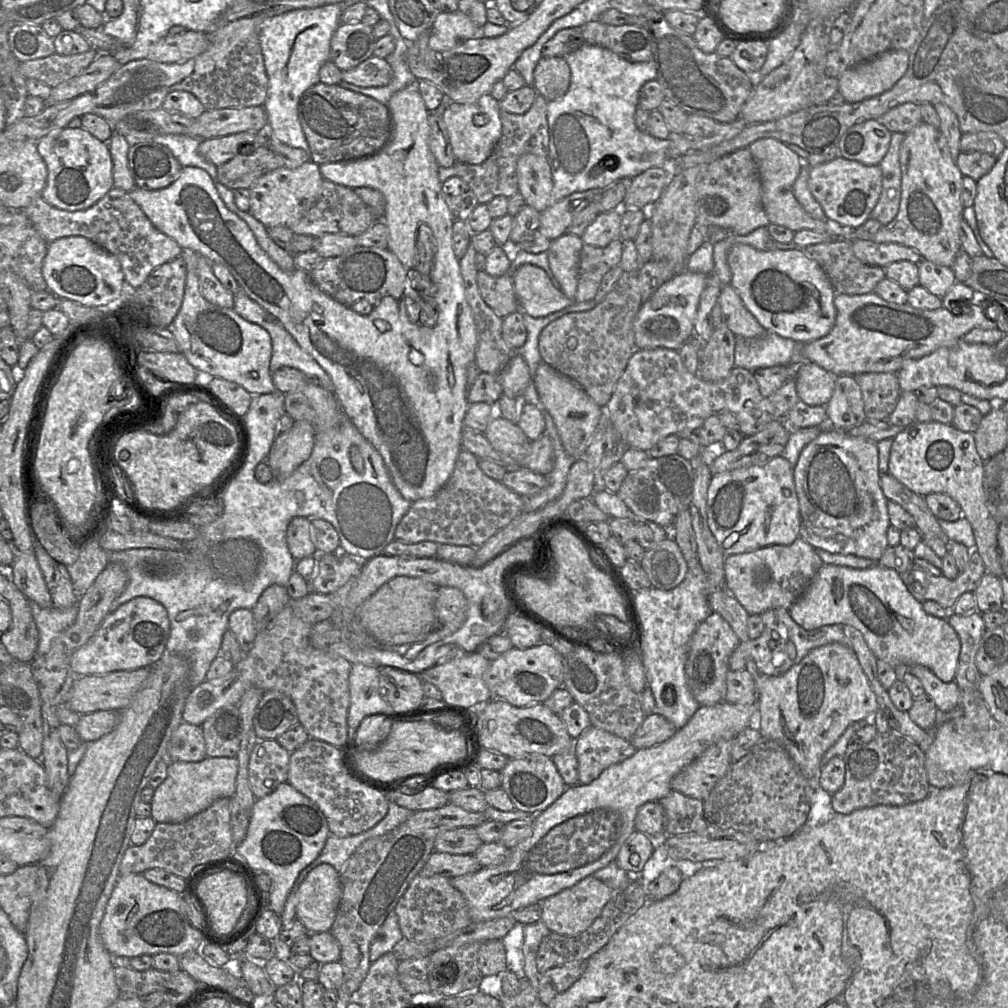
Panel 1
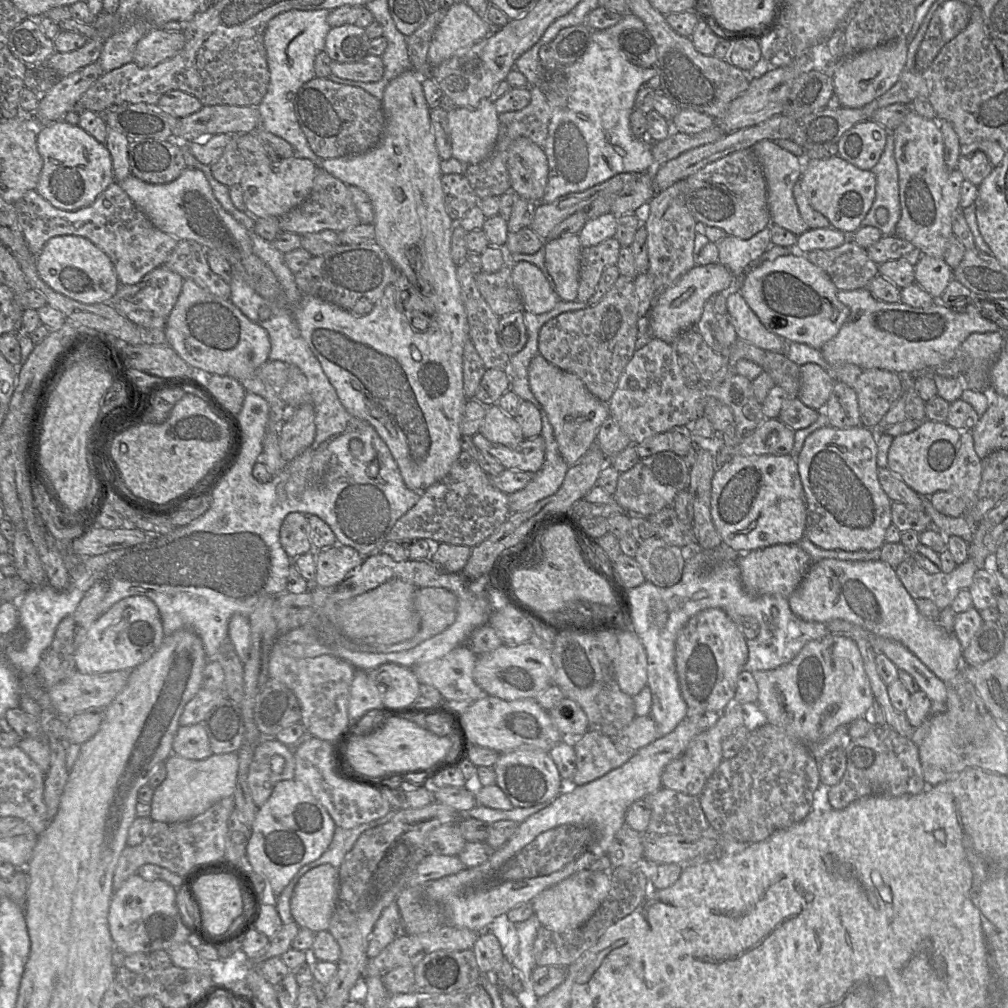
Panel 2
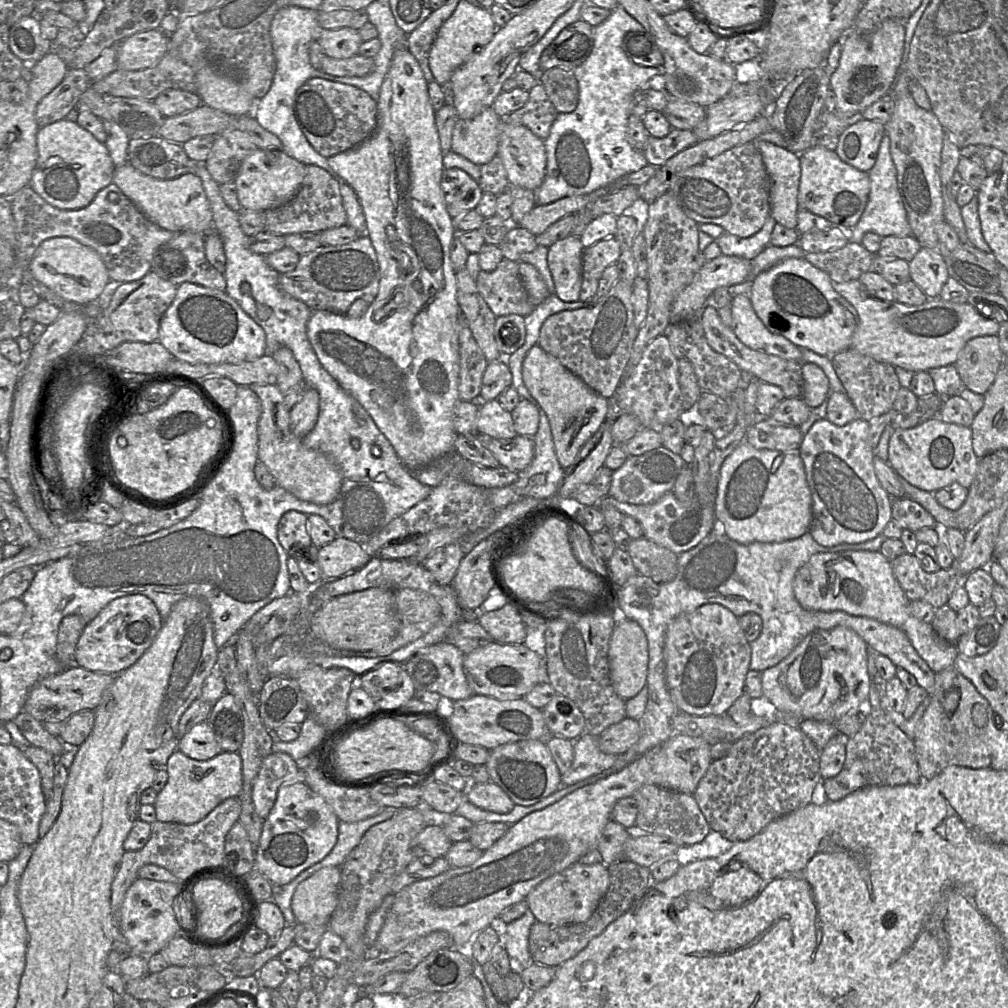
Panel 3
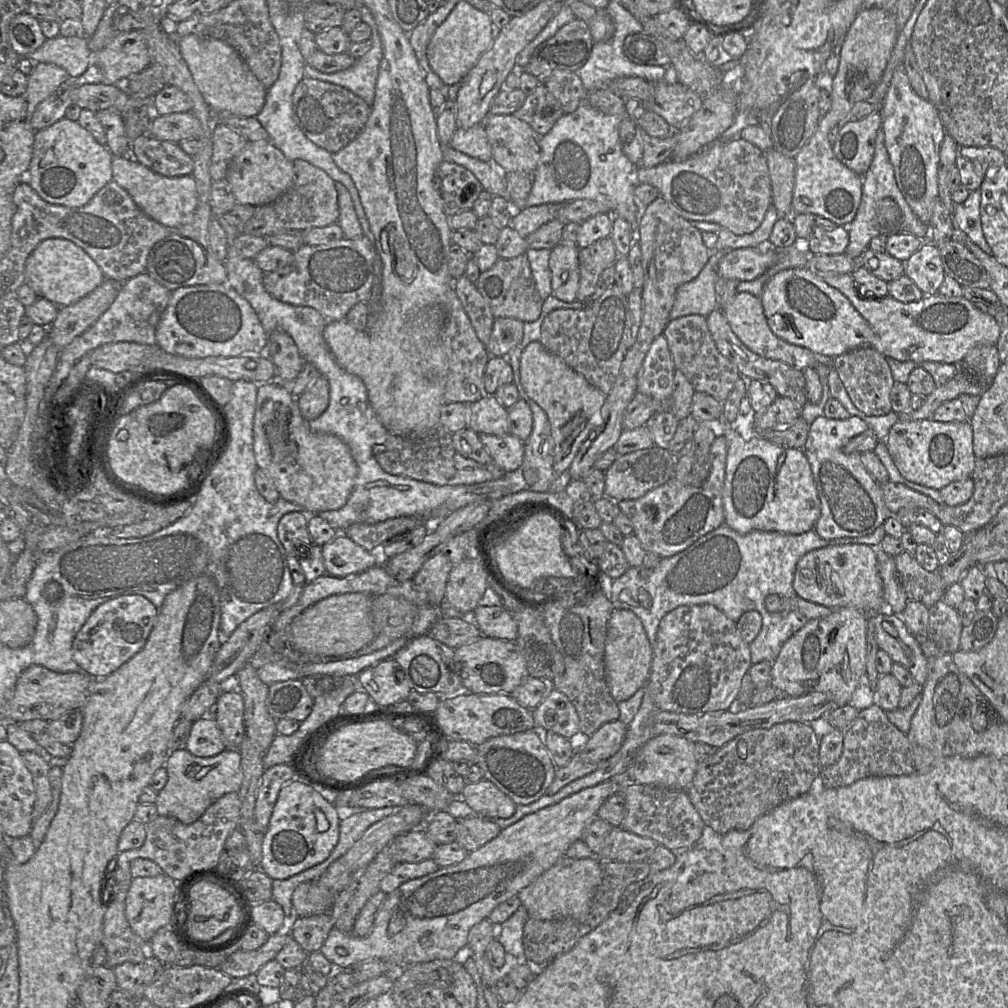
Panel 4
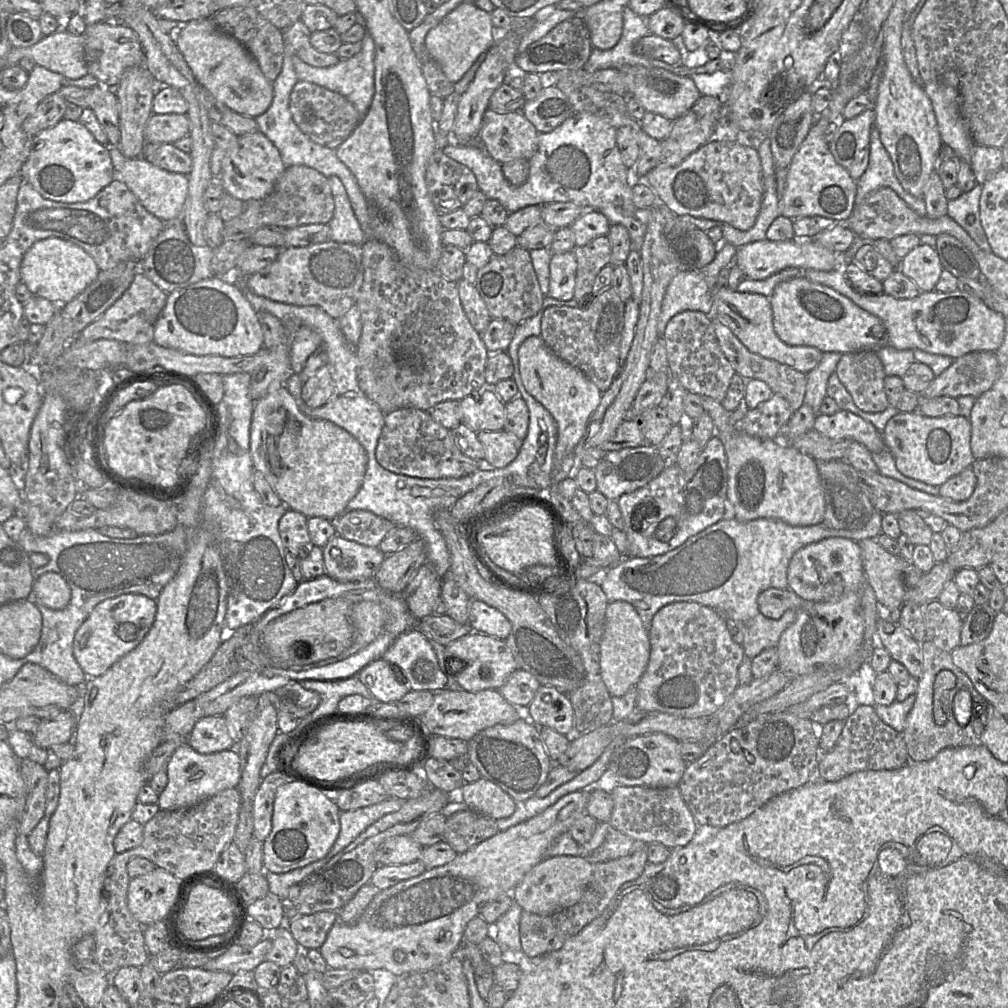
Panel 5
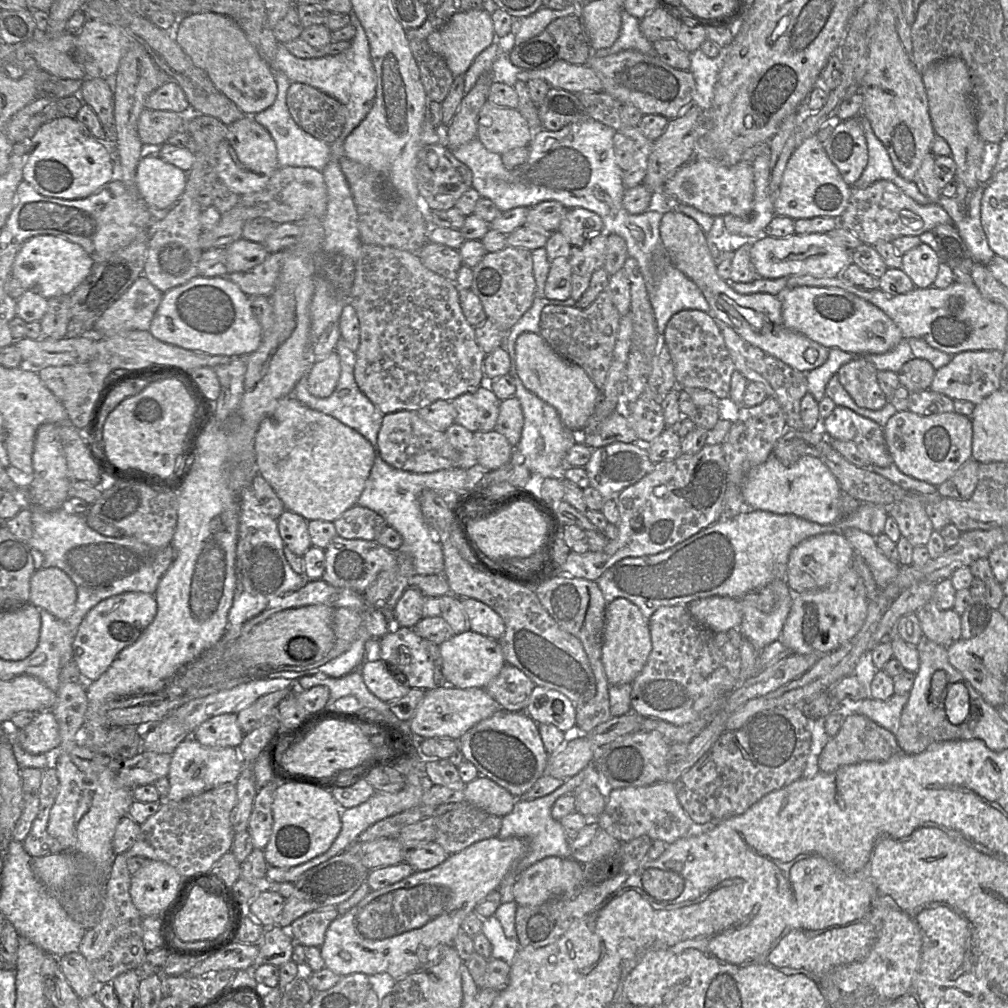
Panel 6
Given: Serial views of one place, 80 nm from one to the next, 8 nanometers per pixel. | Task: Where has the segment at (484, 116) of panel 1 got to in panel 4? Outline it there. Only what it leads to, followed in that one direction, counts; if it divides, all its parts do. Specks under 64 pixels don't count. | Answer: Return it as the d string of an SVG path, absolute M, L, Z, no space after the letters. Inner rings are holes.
M484 123L467 129L457 128L450 140L450 146L473 158L492 162L492 148Z

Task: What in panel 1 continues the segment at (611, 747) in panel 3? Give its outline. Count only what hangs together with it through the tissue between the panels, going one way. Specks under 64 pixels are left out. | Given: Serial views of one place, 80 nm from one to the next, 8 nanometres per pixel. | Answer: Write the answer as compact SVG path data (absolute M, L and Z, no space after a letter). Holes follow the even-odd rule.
M652 713L645 717L629 742L636 749L649 748L667 741L676 732L677 728L665 717Z

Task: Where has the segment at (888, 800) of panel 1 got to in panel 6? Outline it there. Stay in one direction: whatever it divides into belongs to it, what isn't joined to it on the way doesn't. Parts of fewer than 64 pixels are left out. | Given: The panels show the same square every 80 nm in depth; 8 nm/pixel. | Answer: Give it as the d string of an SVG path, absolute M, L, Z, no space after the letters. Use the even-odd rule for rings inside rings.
M853 713L845 717L838 733L823 748L818 757L818 766L824 773L833 773L842 766L861 762L886 762L898 752L901 751L895 734L865 715Z

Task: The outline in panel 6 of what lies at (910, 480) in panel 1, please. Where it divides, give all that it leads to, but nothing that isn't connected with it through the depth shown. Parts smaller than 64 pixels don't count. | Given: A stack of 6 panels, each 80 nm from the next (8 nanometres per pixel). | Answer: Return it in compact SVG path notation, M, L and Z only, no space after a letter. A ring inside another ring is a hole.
M909 410L896 412L884 427L893 462L905 475L939 486L972 457L972 422L956 412L921 416Z

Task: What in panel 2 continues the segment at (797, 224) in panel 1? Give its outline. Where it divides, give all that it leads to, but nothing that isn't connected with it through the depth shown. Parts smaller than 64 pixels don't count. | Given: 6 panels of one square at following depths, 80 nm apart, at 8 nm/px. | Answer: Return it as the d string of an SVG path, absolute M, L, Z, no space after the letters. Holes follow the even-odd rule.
M761 140L755 143L751 149L758 158L766 179L770 224L778 225L796 236L809 230L809 226L800 215L793 195L793 187L801 177L805 159L802 160L793 153L781 148L773 140Z

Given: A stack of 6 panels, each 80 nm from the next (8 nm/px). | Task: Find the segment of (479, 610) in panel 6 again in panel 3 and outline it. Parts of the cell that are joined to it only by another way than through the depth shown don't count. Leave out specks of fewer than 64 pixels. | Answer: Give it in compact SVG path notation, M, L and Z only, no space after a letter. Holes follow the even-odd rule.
M509 602L495 611L478 611L477 621L498 643L522 644L527 635L519 610Z

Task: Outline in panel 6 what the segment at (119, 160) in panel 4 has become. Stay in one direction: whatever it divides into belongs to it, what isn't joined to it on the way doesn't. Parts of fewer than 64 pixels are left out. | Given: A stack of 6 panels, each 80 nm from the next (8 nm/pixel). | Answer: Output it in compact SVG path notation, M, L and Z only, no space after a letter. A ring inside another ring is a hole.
M157 154L140 159L136 168L136 191L154 212L166 212L175 205L186 187L187 173L165 162Z

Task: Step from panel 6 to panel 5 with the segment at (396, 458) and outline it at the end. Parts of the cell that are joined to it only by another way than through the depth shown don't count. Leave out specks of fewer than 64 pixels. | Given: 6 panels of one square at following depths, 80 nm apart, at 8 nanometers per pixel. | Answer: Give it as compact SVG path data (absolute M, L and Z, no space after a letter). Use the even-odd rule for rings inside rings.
M404 408L386 413L376 447L377 462L395 474L421 479L460 478L478 470L496 469L484 460L471 459L457 448L451 430L435 421L428 411Z

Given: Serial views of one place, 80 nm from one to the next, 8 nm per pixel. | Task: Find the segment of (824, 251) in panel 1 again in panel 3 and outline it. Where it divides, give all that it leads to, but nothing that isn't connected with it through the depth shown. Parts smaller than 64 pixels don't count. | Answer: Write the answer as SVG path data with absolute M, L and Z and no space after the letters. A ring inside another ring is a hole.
M849 241L844 247L828 252L806 253L804 259L824 271L833 282L845 283L859 280L860 276L871 271L873 255L860 243Z

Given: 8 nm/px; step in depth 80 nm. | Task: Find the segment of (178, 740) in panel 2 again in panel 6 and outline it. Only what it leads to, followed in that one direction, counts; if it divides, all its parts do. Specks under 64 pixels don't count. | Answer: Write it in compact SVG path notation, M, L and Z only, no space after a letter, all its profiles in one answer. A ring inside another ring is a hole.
M220 714L202 722L192 737L208 747L238 748L244 735L238 725L236 714Z

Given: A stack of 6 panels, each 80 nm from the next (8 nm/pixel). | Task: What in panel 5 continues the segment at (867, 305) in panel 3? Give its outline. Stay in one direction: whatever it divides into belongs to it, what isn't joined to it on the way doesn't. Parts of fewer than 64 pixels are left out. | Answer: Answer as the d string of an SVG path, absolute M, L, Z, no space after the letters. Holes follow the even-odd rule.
M843 269L828 272L807 270L803 277L834 289L858 307L880 318L887 330L888 345L897 350L919 349L957 359L971 352L996 352L1004 339L1004 317L991 310L983 300L960 290L950 293L934 290L921 292L913 299L896 299L885 293L870 295L859 292L849 283Z

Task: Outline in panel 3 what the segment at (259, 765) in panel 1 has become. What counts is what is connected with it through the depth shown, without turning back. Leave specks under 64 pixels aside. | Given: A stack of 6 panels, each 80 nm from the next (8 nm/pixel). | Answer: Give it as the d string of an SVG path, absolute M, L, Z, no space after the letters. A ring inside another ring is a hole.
M272 752L262 761L252 783L252 802L263 820L274 806L279 787L300 778L298 763L283 752Z

